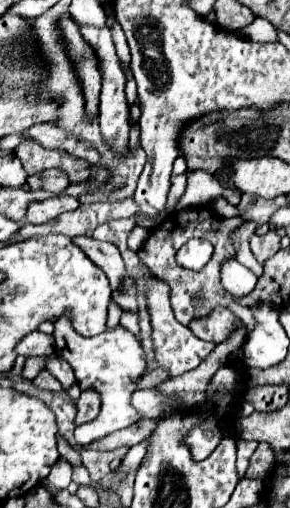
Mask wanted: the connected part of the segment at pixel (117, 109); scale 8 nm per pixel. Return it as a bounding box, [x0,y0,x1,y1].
[78,24,130,152]

